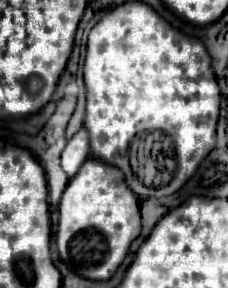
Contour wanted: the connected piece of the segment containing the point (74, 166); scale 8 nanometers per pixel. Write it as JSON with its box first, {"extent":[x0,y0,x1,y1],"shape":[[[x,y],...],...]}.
{"extent":[61,128,89,178],"shape":[[[81,128],[65,146],[61,154],[61,166],[67,172],[69,178],[77,174],[81,164],[89,158],[89,134],[85,128]]]}

